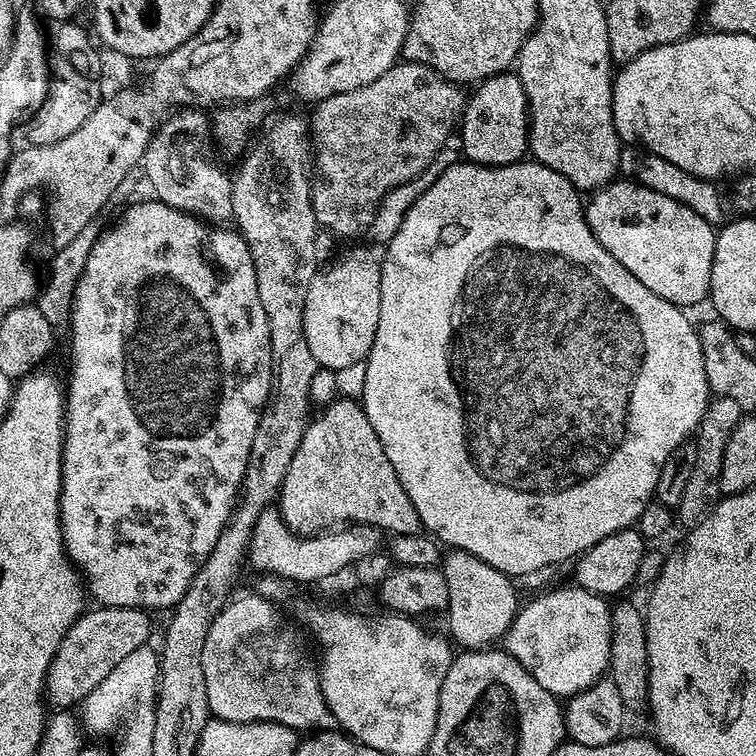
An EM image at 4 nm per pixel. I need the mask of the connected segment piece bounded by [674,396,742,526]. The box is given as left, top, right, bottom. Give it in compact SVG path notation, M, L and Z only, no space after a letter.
M721 396L709 399L706 410L700 419L700 425L694 433L696 453L694 454L694 467L690 478L686 481L686 491L682 494L682 502L675 508L675 515L685 526L699 522L702 517L712 510L717 500L721 499L720 475L722 474L722 458L726 454L726 442L730 442L730 434L740 425L742 413L738 402L731 398Z

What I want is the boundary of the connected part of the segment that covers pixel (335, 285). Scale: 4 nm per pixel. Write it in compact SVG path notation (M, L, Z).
M352 248L326 270L317 271L306 294L303 325L317 367L336 371L363 363L377 334L383 272L379 257L366 248Z

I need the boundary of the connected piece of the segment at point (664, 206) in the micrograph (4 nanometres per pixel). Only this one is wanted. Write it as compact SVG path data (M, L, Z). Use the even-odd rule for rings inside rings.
M617 178L603 188L595 189L587 197L584 217L588 220L594 238L602 248L610 250L618 262L622 262L625 272L634 274L646 290L654 290L658 298L666 298L666 302L679 304L681 308L691 309L691 304L700 304L709 299L710 270L714 262L714 246L717 229L702 218L690 206L682 206L682 202L674 202L674 198L666 198L666 194L658 194L658 190L650 190L646 186L627 178Z

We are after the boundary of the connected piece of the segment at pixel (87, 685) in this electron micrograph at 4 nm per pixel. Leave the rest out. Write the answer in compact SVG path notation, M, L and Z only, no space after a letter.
M92 606L79 616L74 626L62 638L50 662L46 696L57 704L56 708L68 710L79 705L126 654L145 647L152 632L152 620L143 608L106 608Z

